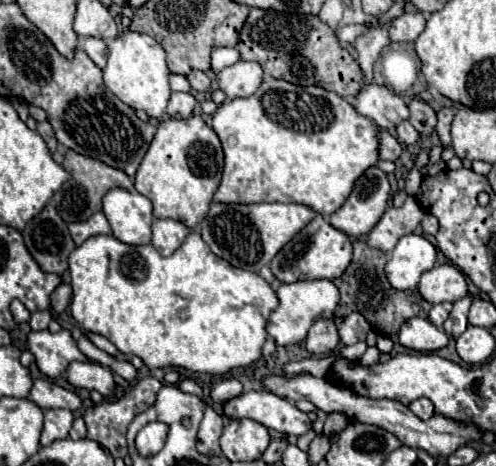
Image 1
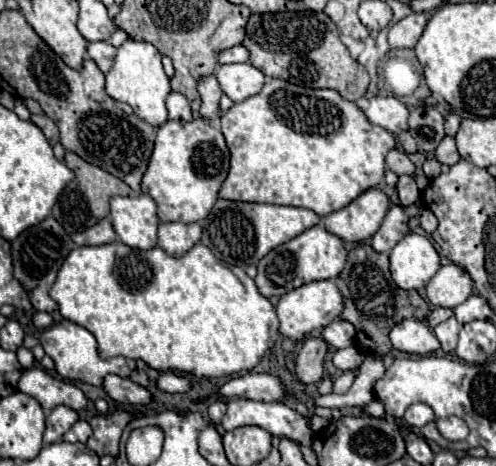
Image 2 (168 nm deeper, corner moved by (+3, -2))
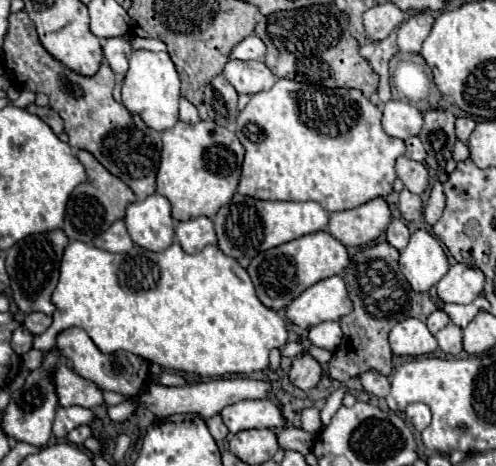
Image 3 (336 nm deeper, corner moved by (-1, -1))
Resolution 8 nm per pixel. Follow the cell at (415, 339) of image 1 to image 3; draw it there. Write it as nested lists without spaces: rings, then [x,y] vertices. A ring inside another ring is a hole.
[[[404,319],[390,331],[390,347],[394,355],[426,355],[438,349],[436,337],[420,319]]]

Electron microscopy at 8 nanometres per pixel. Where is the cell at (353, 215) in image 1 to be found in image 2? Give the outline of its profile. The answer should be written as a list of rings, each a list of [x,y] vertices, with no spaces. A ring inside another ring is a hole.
[[[372,188],[360,194],[346,208],[324,218],[324,228],[344,242],[364,242],[378,232],[388,212],[388,198],[382,190]]]

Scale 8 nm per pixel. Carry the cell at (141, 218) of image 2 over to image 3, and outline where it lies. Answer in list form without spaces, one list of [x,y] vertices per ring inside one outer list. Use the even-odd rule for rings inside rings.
[[[150,195],[126,207],[126,229],[132,241],[148,251],[164,251],[174,241],[170,203],[162,195]]]

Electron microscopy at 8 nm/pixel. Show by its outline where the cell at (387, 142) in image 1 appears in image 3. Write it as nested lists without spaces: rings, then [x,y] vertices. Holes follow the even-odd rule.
[[[398,157],[396,159],[396,175],[402,179],[404,187],[416,195],[422,195],[428,187],[428,169],[426,165],[408,159],[408,157]]]

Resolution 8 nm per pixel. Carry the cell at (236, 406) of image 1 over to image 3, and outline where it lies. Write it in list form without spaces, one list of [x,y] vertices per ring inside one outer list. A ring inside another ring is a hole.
[[[270,399],[256,401],[238,401],[230,407],[222,409],[222,419],[230,433],[238,433],[244,429],[282,429],[286,427],[286,417]]]

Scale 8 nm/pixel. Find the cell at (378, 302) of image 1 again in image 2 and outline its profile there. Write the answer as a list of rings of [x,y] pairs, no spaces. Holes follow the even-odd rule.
[[[356,244],[348,252],[348,262],[346,268],[340,272],[336,278],[336,284],[344,296],[344,312],[342,320],[348,320],[356,328],[354,336],[354,346],[358,348],[360,354],[376,354],[376,356],[386,356],[390,352],[390,330],[404,318],[416,318],[422,320],[428,314],[428,304],[426,300],[420,298],[420,294],[406,292],[398,288],[390,276],[388,268],[388,256],[376,252],[370,244]],[[400,298],[400,304],[398,304]]]

